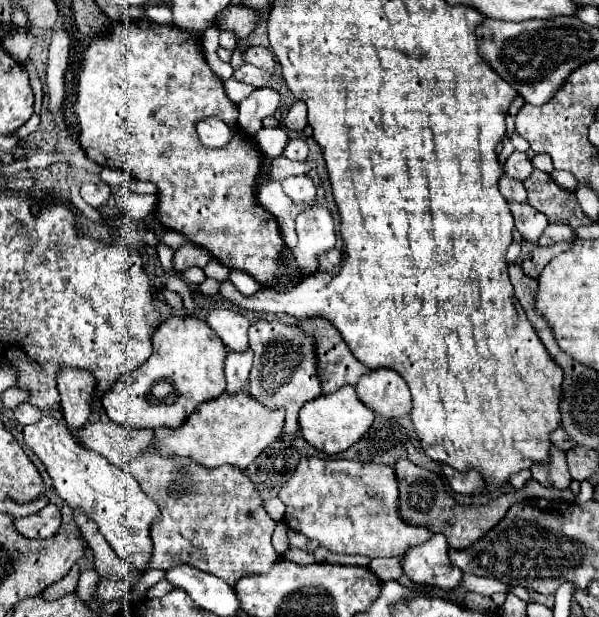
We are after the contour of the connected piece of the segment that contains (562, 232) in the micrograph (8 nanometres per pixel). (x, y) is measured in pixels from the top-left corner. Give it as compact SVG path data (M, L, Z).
M548 225L546 231L540 235L538 245L554 245L558 241L566 241L574 235L574 231L566 225Z

